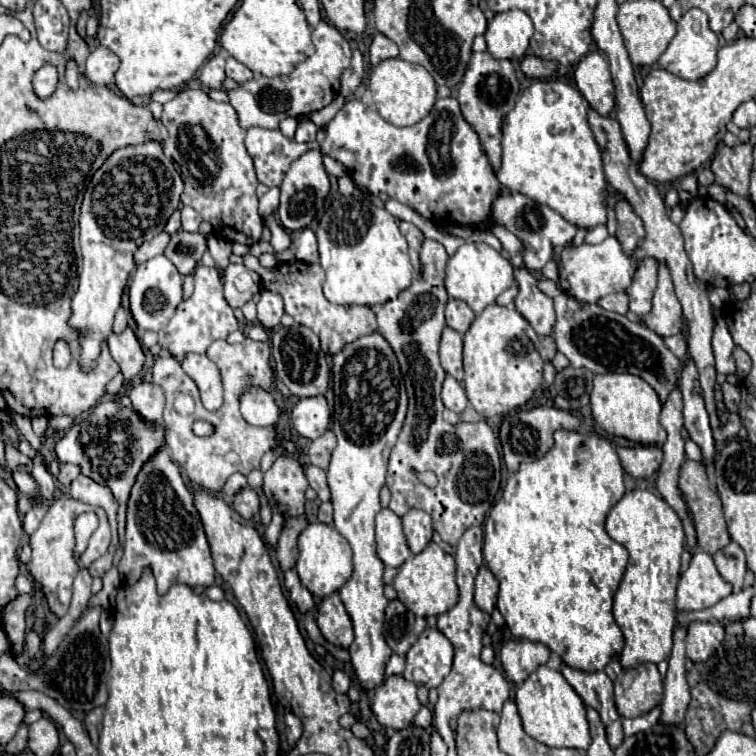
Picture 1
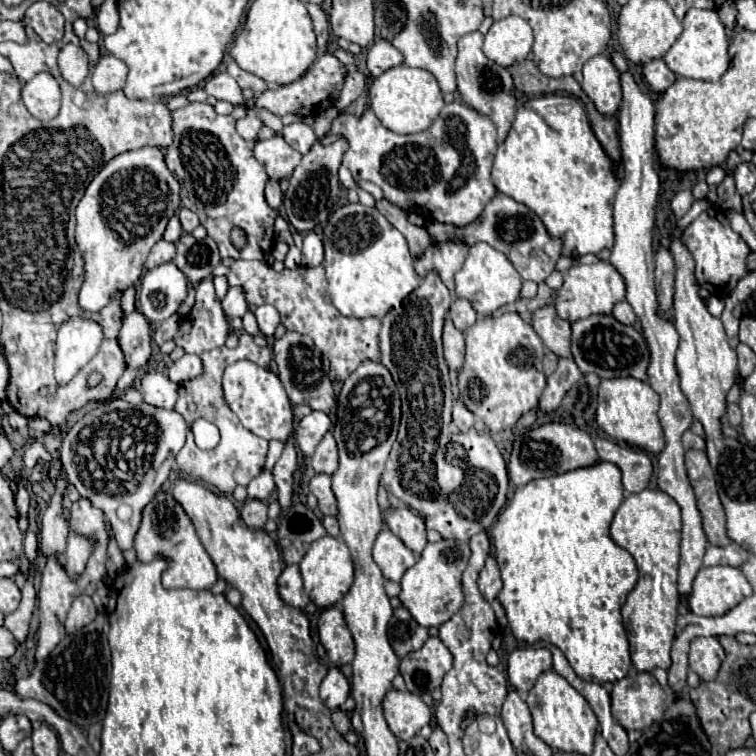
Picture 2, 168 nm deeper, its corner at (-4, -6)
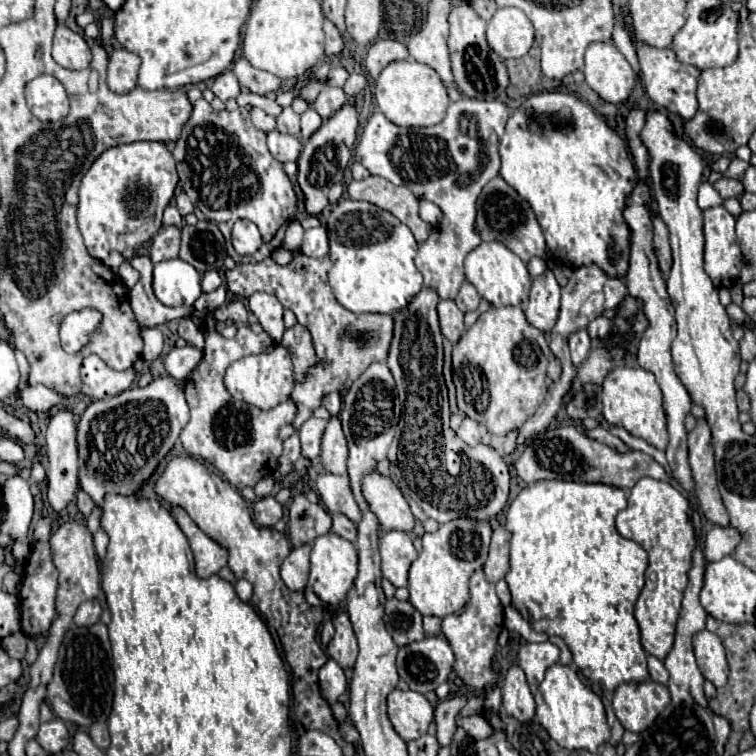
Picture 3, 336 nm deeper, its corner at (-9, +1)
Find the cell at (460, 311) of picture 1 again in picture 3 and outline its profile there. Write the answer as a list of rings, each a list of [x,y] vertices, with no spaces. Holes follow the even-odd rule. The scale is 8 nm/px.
[[[464,282],[458,296],[454,298],[456,306],[462,310],[462,312],[470,312],[470,310],[476,310],[478,304],[480,304],[480,294],[476,292],[476,288],[470,284],[470,282]]]

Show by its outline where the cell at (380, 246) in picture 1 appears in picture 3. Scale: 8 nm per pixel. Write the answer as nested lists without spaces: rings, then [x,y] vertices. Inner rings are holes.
[[[342,198],[334,208],[326,222],[328,226],[328,240],[330,240],[330,260],[332,268],[328,270],[328,280],[334,290],[336,300],[348,308],[350,312],[362,314],[362,312],[382,312],[382,314],[394,314],[408,306],[408,302],[422,290],[422,274],[414,266],[414,256],[418,250],[418,244],[406,224],[402,224],[396,216],[390,212],[370,204],[370,202],[358,202],[350,198]]]

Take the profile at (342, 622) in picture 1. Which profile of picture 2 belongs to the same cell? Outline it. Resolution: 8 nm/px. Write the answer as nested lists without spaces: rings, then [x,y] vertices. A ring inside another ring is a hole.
[[[329,607],[319,617],[319,639],[333,665],[341,667],[355,657],[355,643],[339,607]]]

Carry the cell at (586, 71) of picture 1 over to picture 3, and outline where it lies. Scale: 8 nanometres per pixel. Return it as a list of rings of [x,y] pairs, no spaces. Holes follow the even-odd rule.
[[[592,42],[584,60],[586,82],[602,100],[618,104],[630,96],[636,74],[612,42]]]

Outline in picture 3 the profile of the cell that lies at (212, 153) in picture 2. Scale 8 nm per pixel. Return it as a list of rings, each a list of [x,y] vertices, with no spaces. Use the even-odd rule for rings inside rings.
[[[204,98],[196,100],[194,110],[192,110],[192,114],[190,114],[190,118],[188,118],[188,122],[186,122],[186,126],[182,130],[182,136],[176,142],[172,154],[174,154],[178,172],[180,172],[180,186],[188,194],[188,198],[192,200],[196,216],[198,218],[204,216],[204,220],[214,222],[222,230],[222,234],[224,234],[224,238],[228,242],[228,254],[236,264],[262,262],[274,250],[278,250],[282,246],[284,230],[286,230],[288,222],[296,218],[296,212],[298,212],[298,196],[296,196],[296,190],[294,190],[290,178],[284,172],[282,162],[274,160],[272,154],[268,152],[266,134],[252,124],[250,112],[246,108],[238,108],[234,112],[214,110]],[[238,218],[246,218],[246,220],[254,222],[258,226],[260,234],[262,234],[264,244],[252,256],[240,256],[230,246],[230,230],[232,230],[232,224]]]

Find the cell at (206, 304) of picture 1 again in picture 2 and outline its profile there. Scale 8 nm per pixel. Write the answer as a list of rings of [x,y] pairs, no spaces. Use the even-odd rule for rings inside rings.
[[[207,277],[197,285],[197,301],[191,313],[181,321],[173,341],[185,353],[201,355],[209,349],[223,347],[229,335],[229,321],[215,295],[213,279]]]

